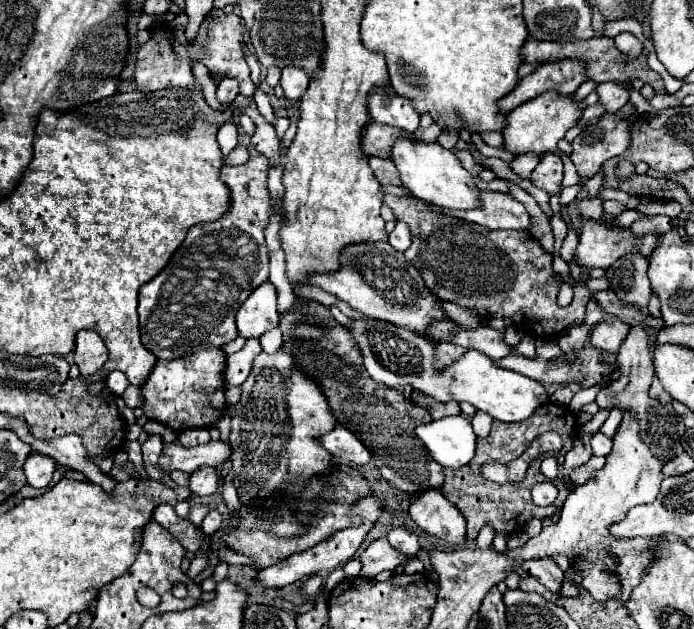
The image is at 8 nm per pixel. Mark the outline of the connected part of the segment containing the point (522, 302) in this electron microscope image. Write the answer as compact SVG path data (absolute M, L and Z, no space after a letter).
M386 194L384 204L392 208L398 220L410 226L412 244L404 256L440 300L472 308L484 320L514 318L537 336L559 333L584 322L584 310L592 294L582 286L574 290L572 304L560 308L556 296L564 278L554 274L552 256L542 250L530 232L488 230L460 218L432 214L414 196Z

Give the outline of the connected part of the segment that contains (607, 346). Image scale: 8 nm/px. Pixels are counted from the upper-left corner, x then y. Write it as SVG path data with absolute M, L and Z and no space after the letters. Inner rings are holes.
M608 318L592 328L590 342L592 342L592 346L596 346L600 350L618 352L620 342L626 338L628 330L630 330L630 326L626 322L622 322L618 318Z

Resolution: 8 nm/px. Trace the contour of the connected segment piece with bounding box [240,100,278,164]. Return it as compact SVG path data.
M252 100L250 106L240 110L241 113L248 114L252 118L252 122L256 124L256 132L252 134L252 146L262 152L270 164L278 162L278 138L274 132L274 126L258 112L256 103Z

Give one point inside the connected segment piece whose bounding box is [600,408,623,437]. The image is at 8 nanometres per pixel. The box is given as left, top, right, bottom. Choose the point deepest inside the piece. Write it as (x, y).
(614, 419)

